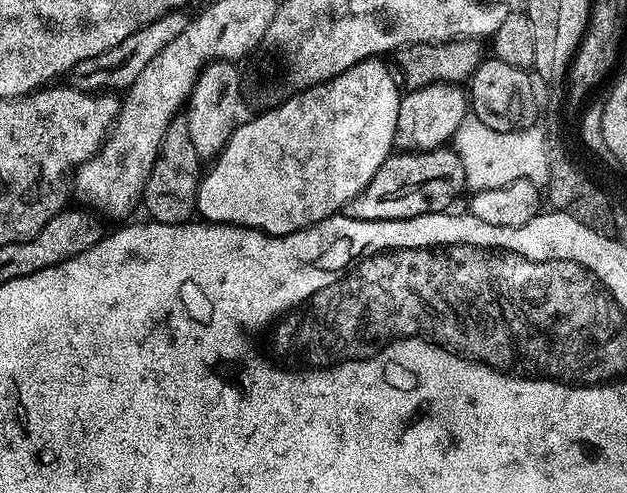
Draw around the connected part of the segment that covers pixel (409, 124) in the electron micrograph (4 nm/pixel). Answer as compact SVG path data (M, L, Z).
M431 82L416 90L407 90L400 97L397 108L395 146L403 152L428 148L443 148L454 139L461 120L469 113L469 94L462 85L454 82Z

